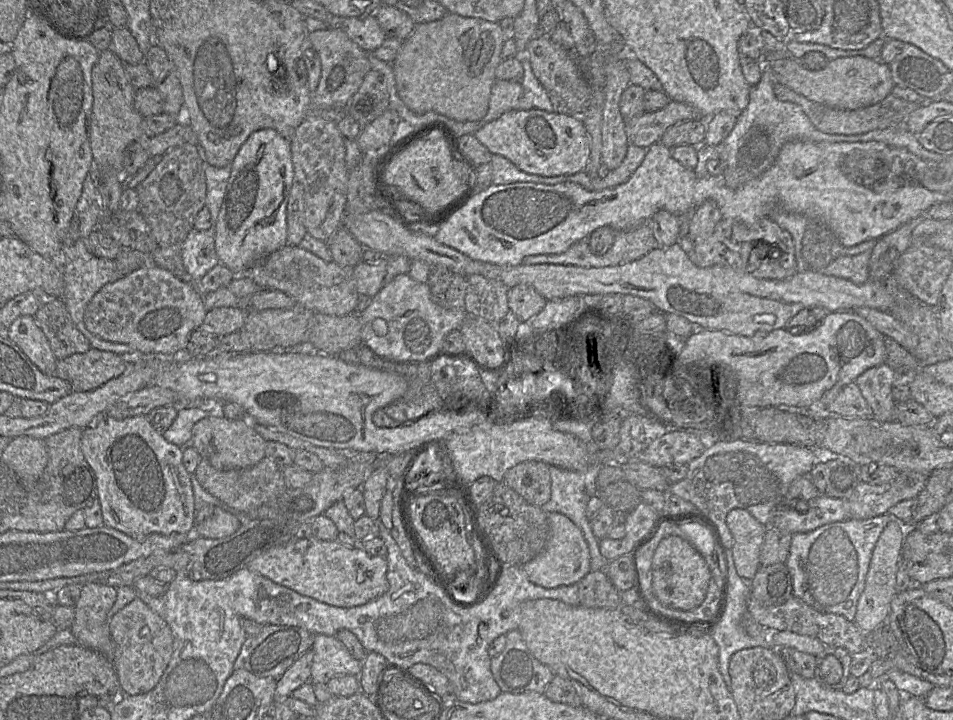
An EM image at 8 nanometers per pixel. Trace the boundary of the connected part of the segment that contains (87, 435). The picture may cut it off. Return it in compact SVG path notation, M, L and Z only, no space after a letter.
M104 414L82 430L81 451L91 467L97 486L103 525L134 539L142 540L157 533L162 535L193 533L194 494L189 474L182 463L183 448L167 442L153 429L145 415L117 420Z

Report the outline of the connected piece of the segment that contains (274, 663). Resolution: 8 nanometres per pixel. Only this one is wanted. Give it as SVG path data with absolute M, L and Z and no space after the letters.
M264 625L258 635L246 637L234 669L245 669L257 677L279 679L303 653L311 649L314 636L300 627Z

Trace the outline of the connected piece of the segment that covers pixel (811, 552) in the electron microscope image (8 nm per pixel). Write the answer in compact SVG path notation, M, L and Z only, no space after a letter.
M886 513L865 520L846 519L809 532L794 533L785 562L792 578L793 596L821 613L842 615L854 622L874 547L892 519L895 518Z

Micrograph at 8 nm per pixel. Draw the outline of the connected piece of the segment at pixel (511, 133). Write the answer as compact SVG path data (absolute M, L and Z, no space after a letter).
M539 109L508 111L473 134L492 154L501 155L528 174L544 177L572 175L586 170L591 137L581 118Z

